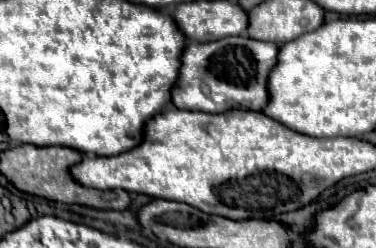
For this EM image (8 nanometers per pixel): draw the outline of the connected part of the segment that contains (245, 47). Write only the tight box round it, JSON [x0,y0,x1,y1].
[172,36,278,112]

